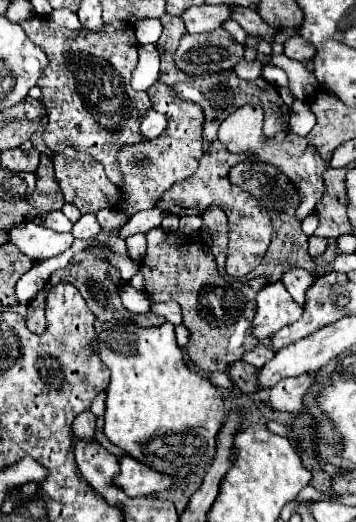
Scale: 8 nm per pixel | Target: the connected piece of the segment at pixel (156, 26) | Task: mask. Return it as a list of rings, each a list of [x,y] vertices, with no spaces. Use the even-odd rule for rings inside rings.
[[[142,19],[138,21],[134,29],[136,29],[136,39],[140,45],[146,45],[146,43],[154,45],[160,39],[163,27],[158,19]]]

